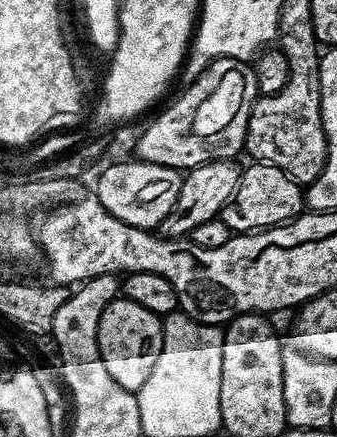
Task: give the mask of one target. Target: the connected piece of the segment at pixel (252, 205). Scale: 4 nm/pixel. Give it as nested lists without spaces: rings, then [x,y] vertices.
[[[249,163],[241,169],[241,178],[237,184],[237,190],[233,192],[233,198],[221,208],[219,220],[234,234],[252,233],[262,229],[270,229],[272,225],[283,225],[292,221],[303,209],[303,189],[292,177],[274,165],[264,163]]]

